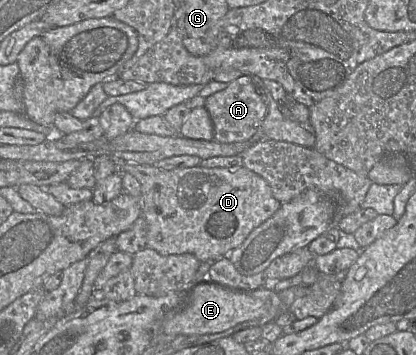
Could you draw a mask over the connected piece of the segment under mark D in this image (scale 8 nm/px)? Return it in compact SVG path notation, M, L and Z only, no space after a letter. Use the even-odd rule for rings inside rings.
M117 161L117 172L119 172L121 175L122 173L129 173L139 181L141 186L141 215L145 218L147 223L147 247L154 249L161 255L190 253L197 257L201 262L219 260L220 258L224 257L228 251L232 251L233 249L239 247L248 237L248 235L252 232L252 230L261 225L267 219L269 219L281 206L281 203L273 196L271 187L266 182L266 180L257 173L244 166L236 166L229 168L206 168L202 167L201 165L198 165L194 167L164 170L154 165Z

